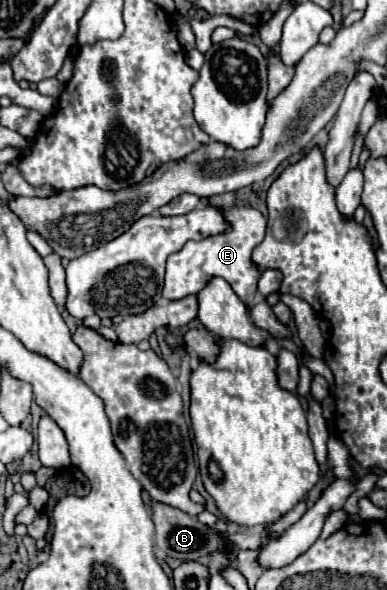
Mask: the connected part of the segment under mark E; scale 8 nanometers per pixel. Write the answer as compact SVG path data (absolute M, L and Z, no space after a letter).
M231 207L223 209L225 219L231 223L229 233L219 233L213 237L207 237L203 241L187 241L181 251L167 257L167 271L165 271L165 285L163 285L163 297L183 299L187 295L195 295L205 287L205 281L209 277L223 277L231 289L239 295L245 303L257 301L257 281L261 277L261 269L253 261L251 253L253 249L265 239L267 231L267 219L251 207Z

